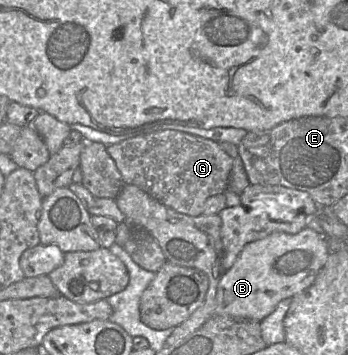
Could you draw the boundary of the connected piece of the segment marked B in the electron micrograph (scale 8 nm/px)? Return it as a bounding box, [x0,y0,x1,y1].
[216,227,329,321]

